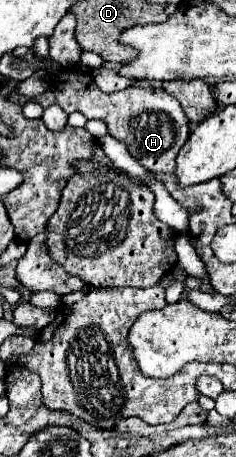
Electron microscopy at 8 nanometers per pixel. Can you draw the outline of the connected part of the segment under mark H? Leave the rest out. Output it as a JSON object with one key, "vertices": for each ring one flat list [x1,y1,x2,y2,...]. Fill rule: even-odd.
{"vertices":[[73,67,61,69,55,77,49,77,49,91,45,95,39,95,33,99,47,105,61,105,65,113,79,111,87,119,101,119,109,127,109,135,123,141,129,149,129,153,149,171,153,173,173,173,175,171,175,157,183,143,189,137,189,123,187,117,177,101,165,91,151,91,145,87,139,89,123,89,119,93,103,93,95,87,93,77,85,73,83,77,77,77,73,73]]}

